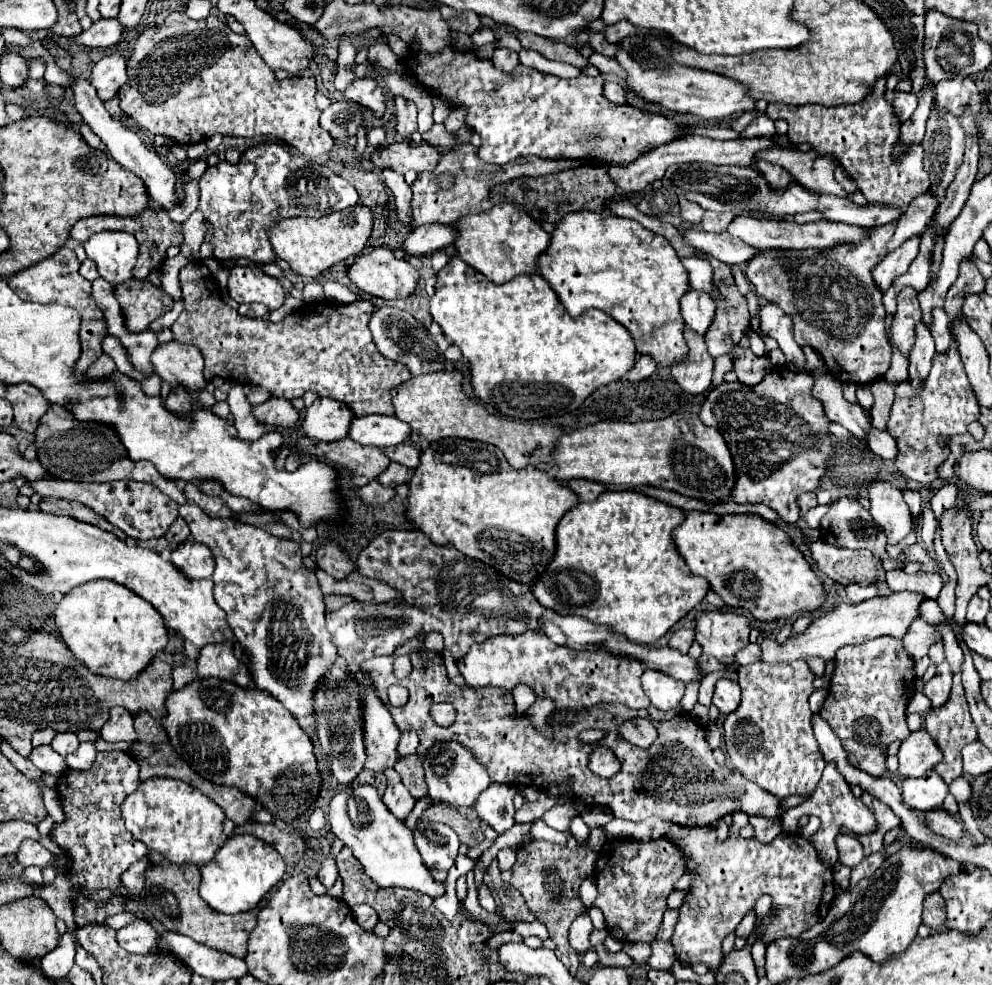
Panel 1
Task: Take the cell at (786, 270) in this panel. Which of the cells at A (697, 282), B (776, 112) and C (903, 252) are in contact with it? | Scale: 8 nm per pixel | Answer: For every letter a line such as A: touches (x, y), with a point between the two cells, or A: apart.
A: apart
B: touches (915, 197)
C: touches (884, 257)

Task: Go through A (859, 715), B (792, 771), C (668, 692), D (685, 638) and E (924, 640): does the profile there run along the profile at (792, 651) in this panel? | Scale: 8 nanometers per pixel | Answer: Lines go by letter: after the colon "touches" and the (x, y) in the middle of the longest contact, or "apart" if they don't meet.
A: touches (866, 641)
B: touches (780, 662)
C: apart
D: apart
E: touches (909, 626)

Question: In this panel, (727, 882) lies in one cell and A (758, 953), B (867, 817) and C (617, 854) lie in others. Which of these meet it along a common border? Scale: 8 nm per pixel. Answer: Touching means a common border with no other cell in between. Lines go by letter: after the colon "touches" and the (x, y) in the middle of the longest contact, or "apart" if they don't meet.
A: touches (762, 941)
B: touches (819, 855)
C: touches (655, 840)

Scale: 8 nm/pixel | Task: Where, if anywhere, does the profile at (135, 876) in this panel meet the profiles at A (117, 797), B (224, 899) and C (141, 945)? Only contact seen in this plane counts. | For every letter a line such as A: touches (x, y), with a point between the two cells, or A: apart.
A: touches (128, 867)
B: apart
C: apart

